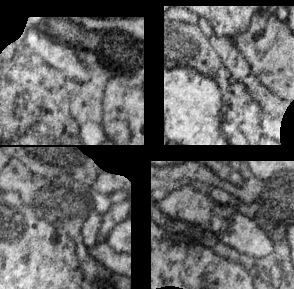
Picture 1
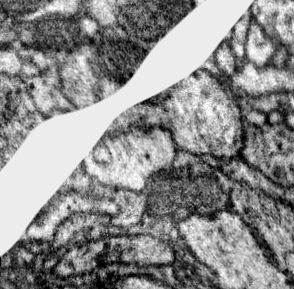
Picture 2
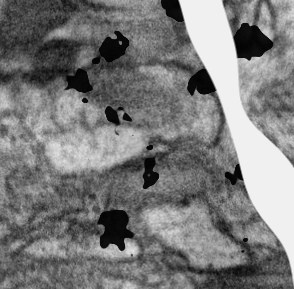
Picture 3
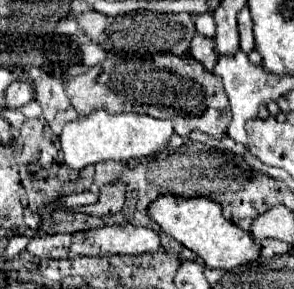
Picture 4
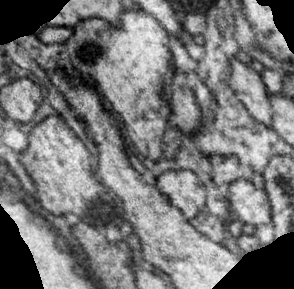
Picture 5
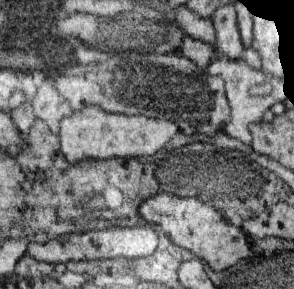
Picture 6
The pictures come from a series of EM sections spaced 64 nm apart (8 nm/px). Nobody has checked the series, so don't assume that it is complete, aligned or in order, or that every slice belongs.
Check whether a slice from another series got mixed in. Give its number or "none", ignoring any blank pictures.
5

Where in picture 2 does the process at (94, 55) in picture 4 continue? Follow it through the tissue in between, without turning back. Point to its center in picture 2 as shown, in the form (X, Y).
(87, 25)

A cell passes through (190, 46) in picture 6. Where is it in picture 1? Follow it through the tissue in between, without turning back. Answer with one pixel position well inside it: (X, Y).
(91, 229)

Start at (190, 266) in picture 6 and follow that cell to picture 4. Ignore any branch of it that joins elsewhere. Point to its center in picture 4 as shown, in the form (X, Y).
(190, 281)

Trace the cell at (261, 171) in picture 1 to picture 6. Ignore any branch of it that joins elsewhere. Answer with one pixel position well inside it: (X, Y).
(92, 133)

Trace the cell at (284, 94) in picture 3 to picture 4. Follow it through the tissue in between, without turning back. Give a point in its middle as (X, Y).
(293, 100)

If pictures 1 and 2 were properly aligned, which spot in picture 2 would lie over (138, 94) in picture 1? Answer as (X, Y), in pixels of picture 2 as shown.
(103, 74)

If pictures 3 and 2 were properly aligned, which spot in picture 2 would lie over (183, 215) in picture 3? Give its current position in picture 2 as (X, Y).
(210, 230)

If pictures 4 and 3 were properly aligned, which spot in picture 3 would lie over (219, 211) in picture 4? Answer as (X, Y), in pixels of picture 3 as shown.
(207, 216)

